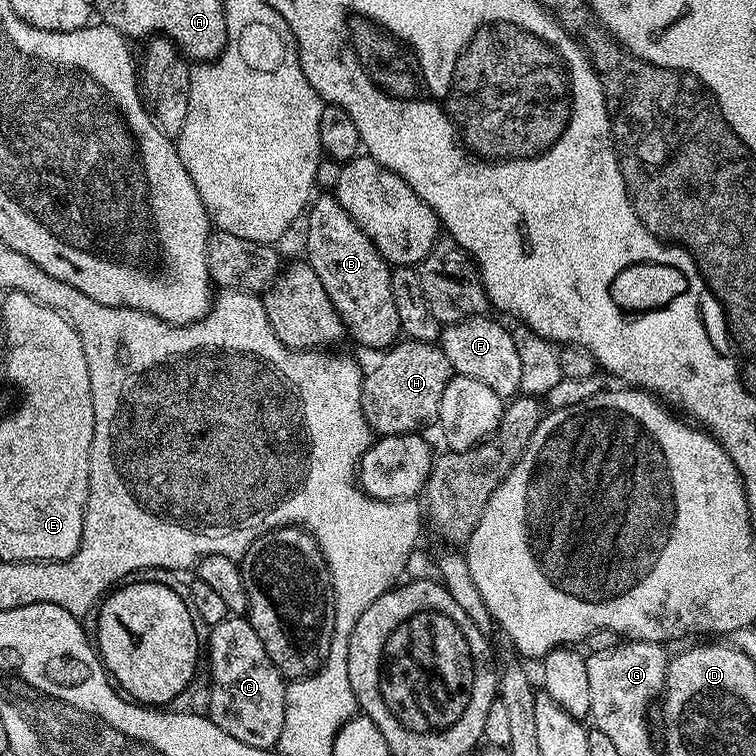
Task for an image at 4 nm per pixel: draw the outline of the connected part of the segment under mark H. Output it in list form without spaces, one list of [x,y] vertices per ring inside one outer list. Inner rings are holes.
[[[406,338],[394,344],[391,348],[387,349],[381,356],[383,357],[377,366],[374,367],[371,371],[368,370],[364,377],[362,398],[360,399],[360,409],[363,412],[363,417],[366,418],[368,425],[370,425],[372,428],[373,433],[376,433],[380,436],[399,436],[408,432],[419,431],[420,427],[430,422],[435,423],[437,421],[438,406],[441,405],[442,390],[445,389],[446,384],[450,381],[454,374],[452,367],[449,364],[449,359],[445,356],[445,352],[441,350],[437,343],[409,340]]]

